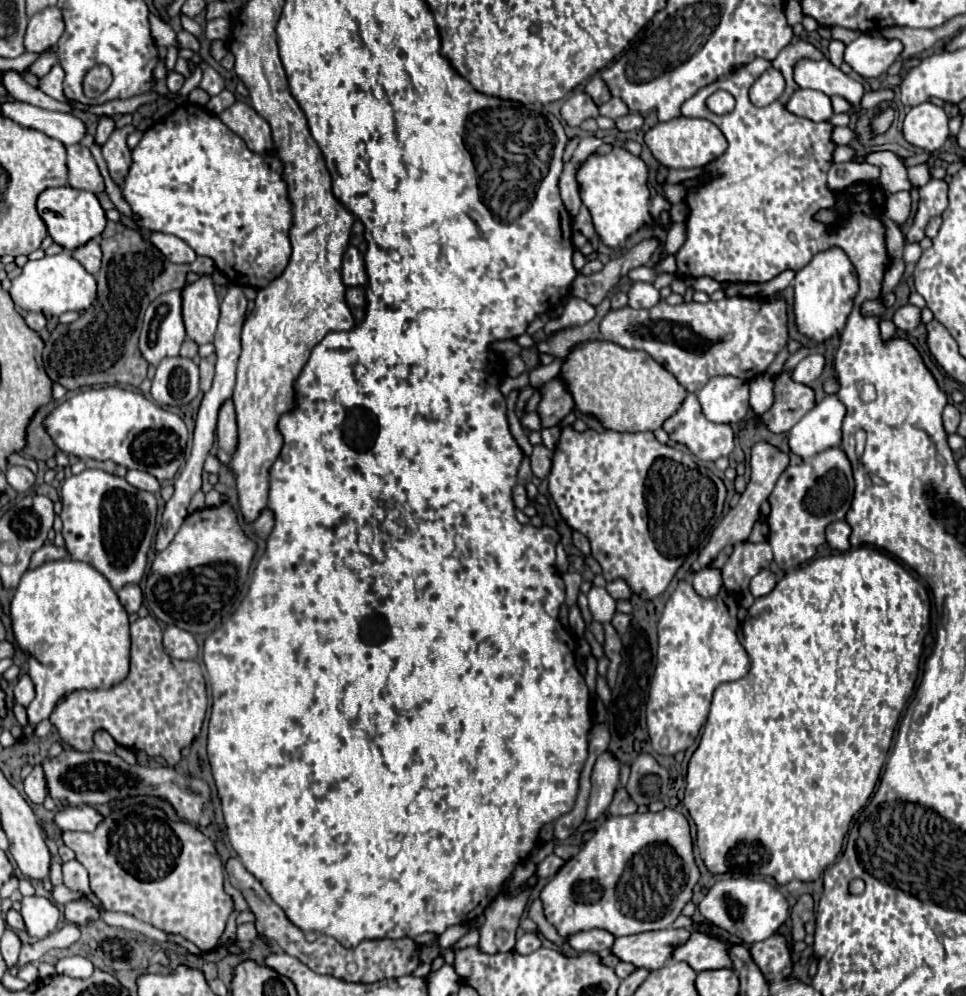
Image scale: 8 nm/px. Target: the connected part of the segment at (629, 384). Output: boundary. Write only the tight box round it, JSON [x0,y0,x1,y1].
[561,340,689,432]

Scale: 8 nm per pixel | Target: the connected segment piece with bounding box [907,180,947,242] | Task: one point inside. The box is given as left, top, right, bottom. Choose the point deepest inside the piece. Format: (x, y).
(933, 196)

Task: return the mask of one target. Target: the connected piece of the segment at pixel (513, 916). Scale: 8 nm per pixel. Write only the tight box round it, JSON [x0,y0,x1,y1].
[479,886,531,954]

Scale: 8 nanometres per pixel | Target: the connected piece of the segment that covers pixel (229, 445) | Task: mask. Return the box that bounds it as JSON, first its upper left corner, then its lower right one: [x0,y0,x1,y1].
[217,400,237,454]

